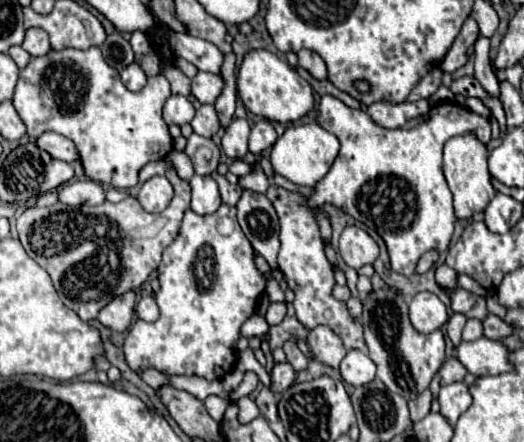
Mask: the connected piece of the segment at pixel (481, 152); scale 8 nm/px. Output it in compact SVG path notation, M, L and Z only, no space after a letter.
M472 134L454 136L444 146L444 176L454 196L454 212L458 220L466 220L466 218L472 218L474 212L482 212L496 194L496 190L490 184L486 160L488 160L486 146L478 142L476 136Z

